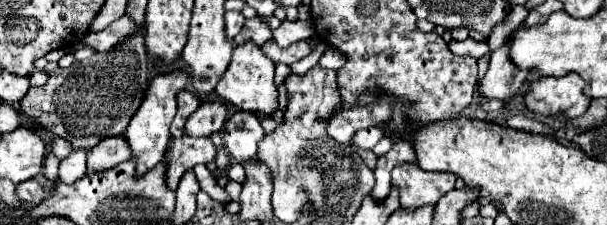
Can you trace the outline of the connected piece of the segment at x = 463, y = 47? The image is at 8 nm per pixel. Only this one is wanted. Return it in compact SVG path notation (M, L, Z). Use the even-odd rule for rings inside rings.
M467 37L465 41L455 41L453 39L453 41L449 41L449 51L453 51L455 55L469 55L473 59L479 59L489 51L489 45L481 43L481 41L475 41L471 37Z

